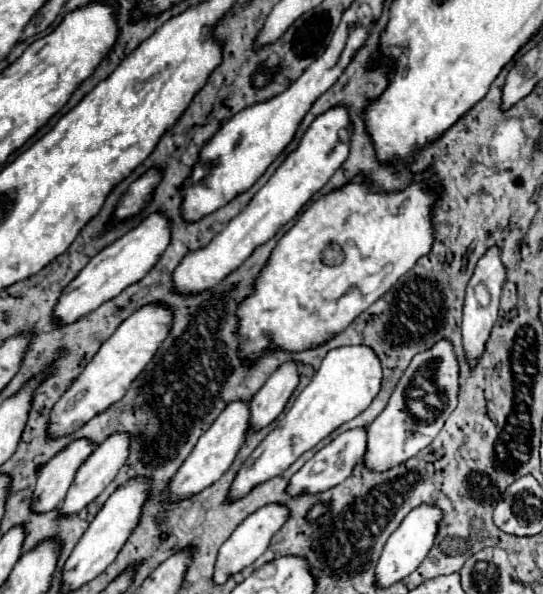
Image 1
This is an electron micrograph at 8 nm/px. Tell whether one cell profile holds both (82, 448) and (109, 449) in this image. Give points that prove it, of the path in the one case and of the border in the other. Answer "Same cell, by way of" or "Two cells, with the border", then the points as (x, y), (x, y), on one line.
Two cells, with the border (59, 509), (61, 503), (66, 499), (70, 486), (74, 483), (74, 478), (80, 466), (94, 452), (96, 445)

